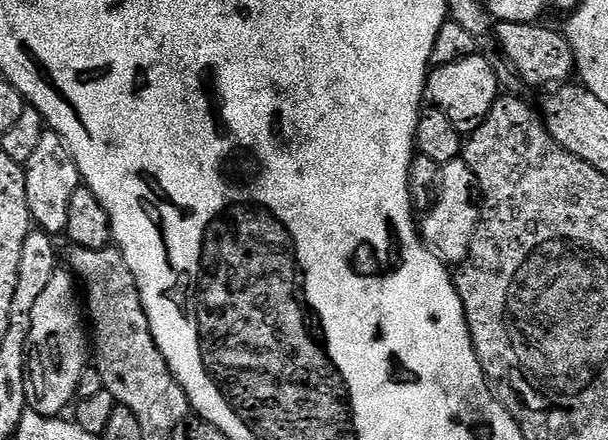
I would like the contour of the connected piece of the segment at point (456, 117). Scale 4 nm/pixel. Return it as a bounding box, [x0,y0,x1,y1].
[425,55,499,135]

